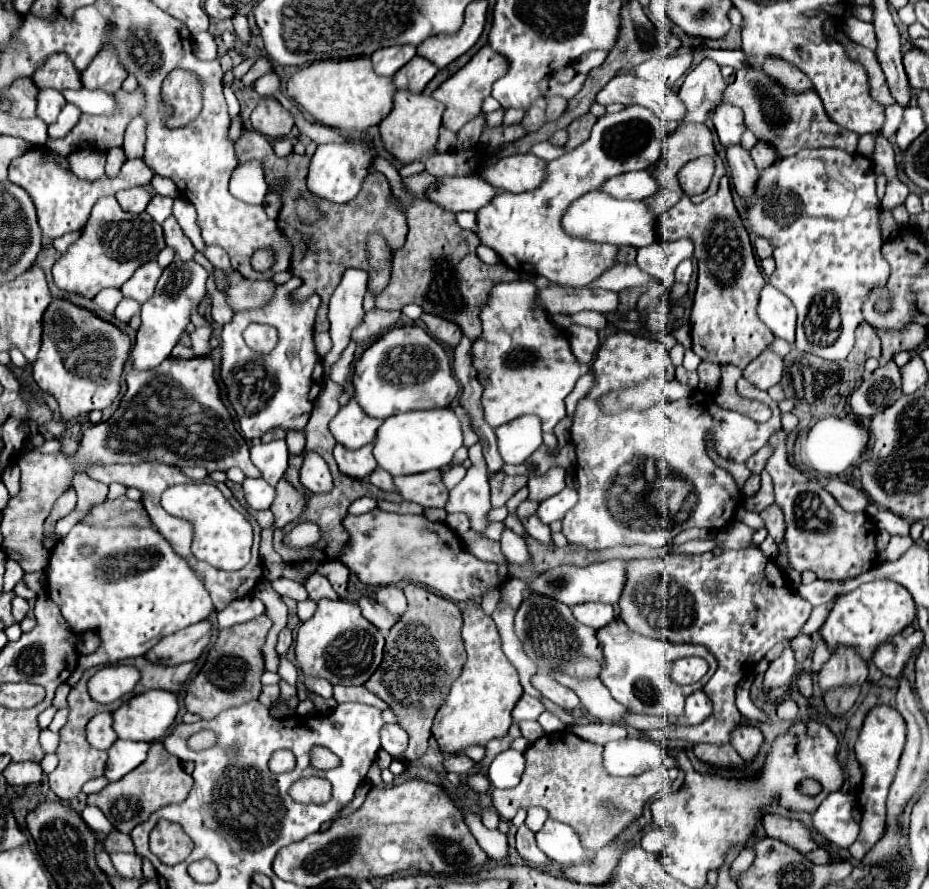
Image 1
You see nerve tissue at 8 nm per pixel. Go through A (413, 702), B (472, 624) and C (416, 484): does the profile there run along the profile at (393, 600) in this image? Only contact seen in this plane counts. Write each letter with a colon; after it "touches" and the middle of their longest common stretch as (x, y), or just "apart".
A: touches (406, 600)
B: apart
C: apart

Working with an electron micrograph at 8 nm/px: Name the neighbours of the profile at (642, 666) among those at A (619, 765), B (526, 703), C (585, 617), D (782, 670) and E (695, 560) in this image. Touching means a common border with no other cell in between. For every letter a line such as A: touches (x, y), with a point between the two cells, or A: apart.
A: apart
B: apart
C: touches (605, 624)
D: apart
E: touches (677, 643)

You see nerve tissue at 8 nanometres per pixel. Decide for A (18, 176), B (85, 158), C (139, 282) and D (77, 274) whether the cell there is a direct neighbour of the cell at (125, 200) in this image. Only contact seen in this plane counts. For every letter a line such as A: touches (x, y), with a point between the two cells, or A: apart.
A: touches (132, 187)
B: apart
C: apart
D: touches (125, 210)

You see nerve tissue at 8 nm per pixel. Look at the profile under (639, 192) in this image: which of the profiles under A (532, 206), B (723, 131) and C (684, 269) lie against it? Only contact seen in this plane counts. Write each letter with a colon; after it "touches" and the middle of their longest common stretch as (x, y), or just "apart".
A: touches (612, 177)
B: apart
C: apart

